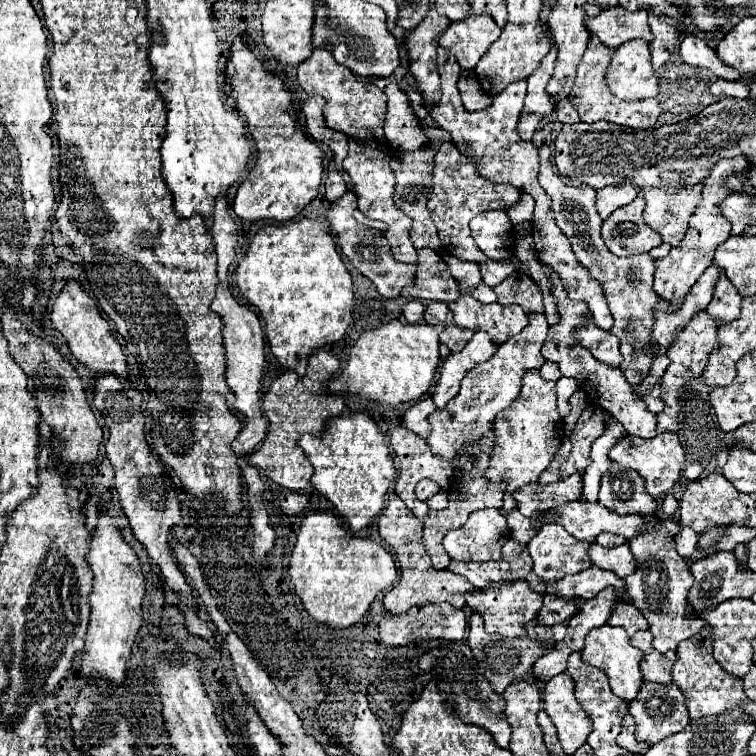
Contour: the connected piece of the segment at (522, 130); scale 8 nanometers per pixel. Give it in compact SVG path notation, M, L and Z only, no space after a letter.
M521 115L517 123L517 133L523 141L533 141L535 131L541 127L541 115Z

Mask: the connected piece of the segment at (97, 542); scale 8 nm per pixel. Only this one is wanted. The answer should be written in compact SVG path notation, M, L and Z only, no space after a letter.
M99 515L87 563L91 565L95 579L93 579L93 593L89 597L91 623L85 637L81 673L85 677L103 677L121 683L135 635L143 623L141 605L145 597L145 575L141 571L139 557L125 543L125 539L121 537L117 525L109 515Z

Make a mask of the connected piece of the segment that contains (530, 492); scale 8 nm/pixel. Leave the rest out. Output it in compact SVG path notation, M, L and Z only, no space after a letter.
M577 473L549 485L541 483L525 485L513 493L513 499L517 501L517 509L525 517L531 517L535 511L547 511L551 507L565 505L567 501L577 501L581 497L581 491L583 491L583 477Z

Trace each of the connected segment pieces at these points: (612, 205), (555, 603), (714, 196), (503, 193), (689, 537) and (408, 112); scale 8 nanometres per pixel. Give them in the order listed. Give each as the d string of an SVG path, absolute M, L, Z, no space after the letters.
M625 183L625 185L609 185L603 187L601 191L597 191L597 211L601 215L601 219L607 219L617 207L625 207L629 205L641 189Z
M545 595L543 599L545 599L543 609L537 615L537 621L541 621L543 625L555 625L561 621L567 621L571 617L571 613L577 613L575 599L563 599L563 597L555 597L555 595Z
M743 155L733 157L733 159L719 159L715 163L709 177L703 181L703 197L701 197L701 203L697 205L695 213L689 219L689 229L687 229L683 241L679 243L679 247L673 247L665 259L655 261L655 293L661 299L669 301L669 311L681 309L681 303L683 303L685 295L689 293L689 289L693 287L693 283L711 265L713 251L719 247L719 243L723 243L731 235L731 223L721 215L719 205L725 197L733 195L733 191L729 191L729 187L725 187L725 179L729 175L743 175L743 171L747 169L747 163L749 161Z
M443 143L441 149L435 155L435 171L433 171L433 193L427 203L427 209L431 213L431 219L437 227L437 235L441 239L441 247L445 253L457 257L457 259L469 259L479 265L481 277L489 287L499 285L505 277L521 269L521 263L513 257L509 263L495 263L487 259L487 255L475 245L469 221L483 211L493 209L509 209L517 199L521 197L521 191L511 185L493 185L487 179L479 177L475 173L475 163L465 157L453 143Z
M681 527L681 531L675 535L675 543L677 543L677 551L679 551L679 555L687 559L687 557L695 551L695 547L697 547L697 539L699 539L699 535L697 535L693 529L689 529L689 527Z
M371 79L387 97L387 119L385 135L393 151L417 151L423 145L429 145L431 139L425 135L419 119L415 117L409 97L399 89L393 79Z

